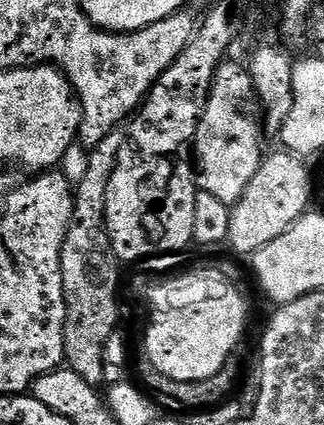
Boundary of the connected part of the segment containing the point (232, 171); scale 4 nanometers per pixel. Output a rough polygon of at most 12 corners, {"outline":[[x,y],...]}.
{"outline":[[223,62],[192,140],[201,190],[237,203],[264,158],[252,77]]}

